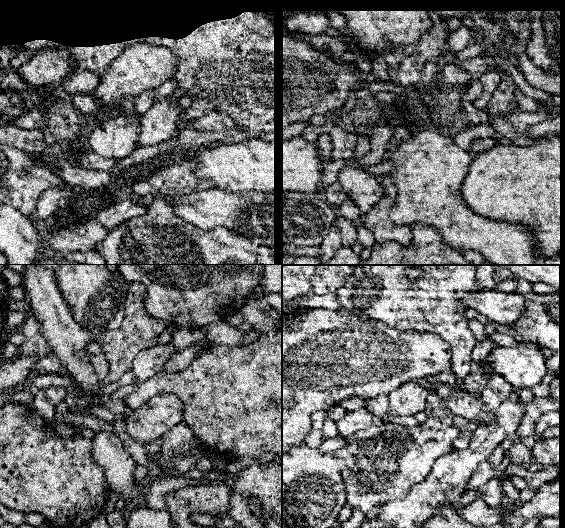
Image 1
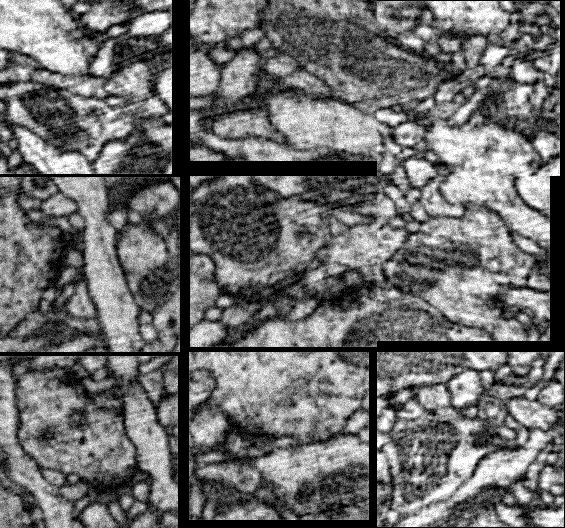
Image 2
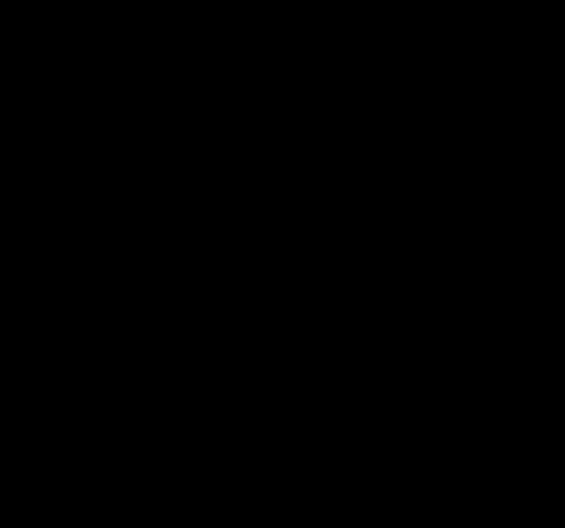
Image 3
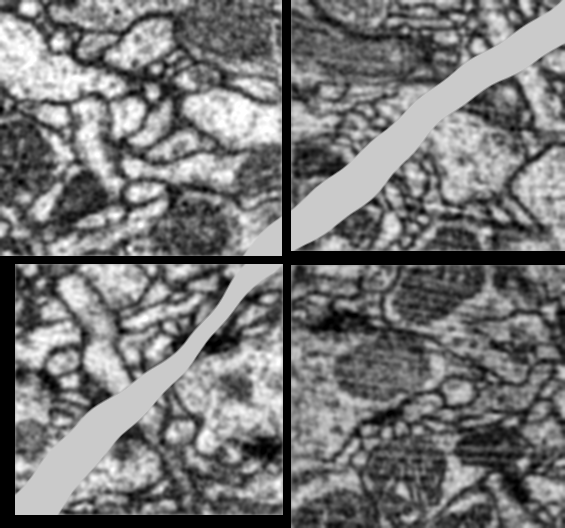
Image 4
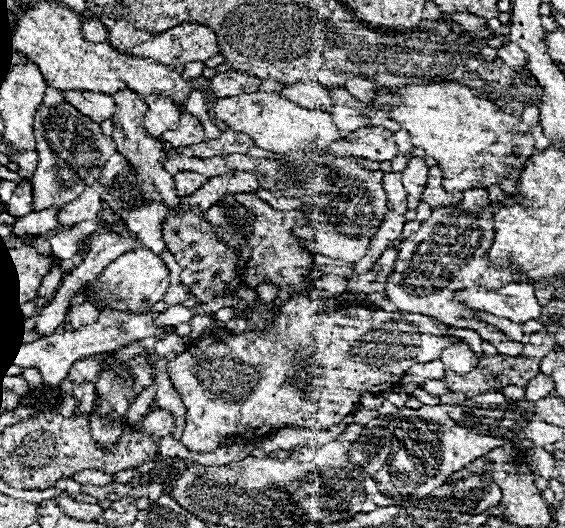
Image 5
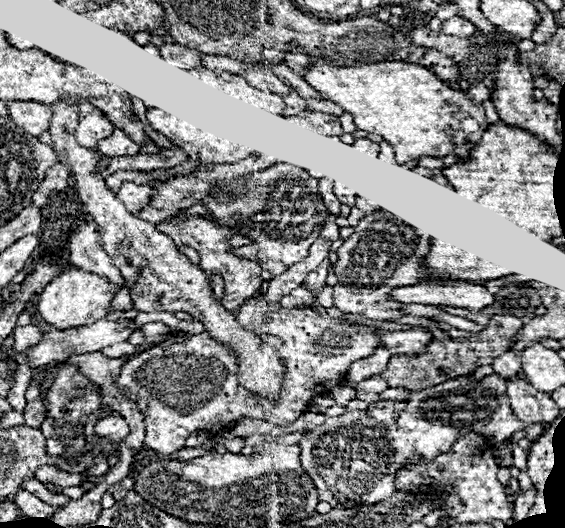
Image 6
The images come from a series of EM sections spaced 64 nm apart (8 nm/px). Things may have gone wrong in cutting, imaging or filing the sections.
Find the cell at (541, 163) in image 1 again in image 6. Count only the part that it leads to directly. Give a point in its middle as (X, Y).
(511, 196)

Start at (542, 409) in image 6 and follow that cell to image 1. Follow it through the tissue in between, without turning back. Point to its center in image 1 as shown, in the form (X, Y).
(463, 404)

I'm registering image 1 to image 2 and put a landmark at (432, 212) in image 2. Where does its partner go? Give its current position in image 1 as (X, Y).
(379, 236)

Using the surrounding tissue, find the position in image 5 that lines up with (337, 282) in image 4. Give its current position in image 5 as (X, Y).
(343, 266)

